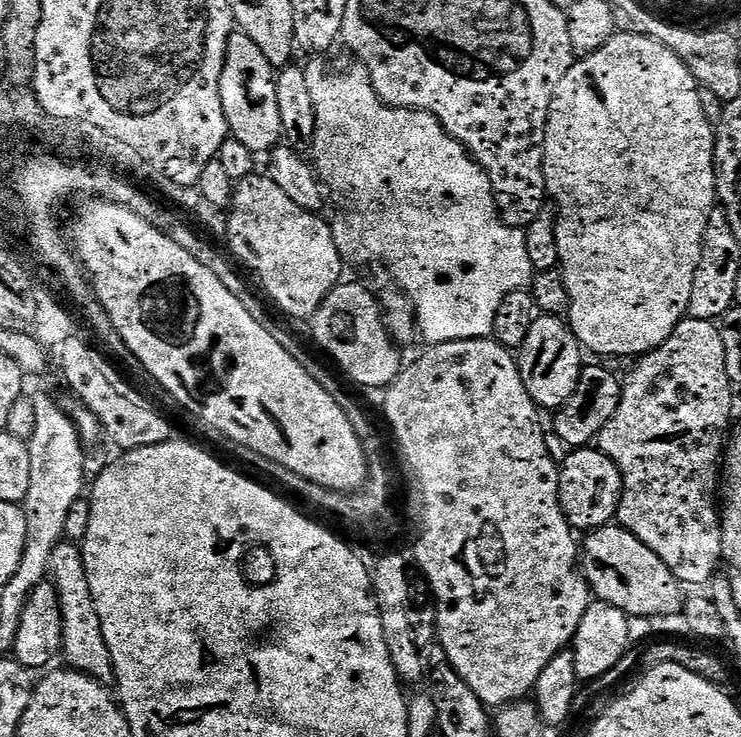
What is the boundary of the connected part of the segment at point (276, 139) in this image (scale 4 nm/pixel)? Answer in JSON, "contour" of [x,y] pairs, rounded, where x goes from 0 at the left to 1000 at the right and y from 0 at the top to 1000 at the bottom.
{"contour":[[[314,42],[308,53],[297,113],[300,149],[305,155],[312,189],[327,193],[327,198],[337,198],[337,204],[347,209],[366,208],[379,194],[383,182],[379,151],[375,149],[374,102],[374,94],[359,84],[359,73],[337,57],[335,47]]]}

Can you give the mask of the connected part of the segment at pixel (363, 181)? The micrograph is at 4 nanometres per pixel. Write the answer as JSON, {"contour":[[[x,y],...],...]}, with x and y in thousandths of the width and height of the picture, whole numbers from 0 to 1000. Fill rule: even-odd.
{"contour":[[[421,79],[417,87],[413,87],[413,96],[417,109],[420,132],[424,133],[424,155],[428,156],[428,176],[424,185],[422,195],[420,198],[420,210],[426,210],[426,217],[424,216],[425,227],[429,229],[436,248],[440,251],[441,259],[453,270],[453,277],[460,282],[460,288],[455,290],[453,299],[447,300],[448,316],[451,318],[451,328],[456,334],[459,341],[459,349],[464,351],[471,360],[475,358],[514,358],[532,379],[536,380],[538,395],[544,396],[547,402],[551,403],[556,410],[556,417],[561,425],[561,431],[564,436],[564,450],[570,457],[572,456],[574,468],[582,469],[584,467],[601,467],[602,464],[613,464],[614,461],[652,461],[655,459],[664,456],[664,449],[667,448],[667,426],[672,426],[672,415],[677,415],[677,404],[683,404],[683,399],[695,396],[698,393],[707,393],[714,389],[718,384],[718,377],[721,373],[721,365],[718,357],[715,355],[715,345],[710,345],[710,323],[707,322],[709,311],[704,309],[690,309],[687,304],[683,304],[677,294],[675,293],[675,286],[669,284],[669,266],[664,261],[664,248],[657,236],[653,235],[653,229],[632,210],[630,204],[623,199],[619,193],[607,183],[606,179],[598,174],[591,166],[588,157],[580,156],[578,152],[563,152],[553,147],[529,147],[525,141],[518,141],[516,133],[505,122],[502,115],[502,109],[497,104],[497,94],[490,90],[479,90],[471,98],[447,98],[445,94],[437,92],[436,80]]]}

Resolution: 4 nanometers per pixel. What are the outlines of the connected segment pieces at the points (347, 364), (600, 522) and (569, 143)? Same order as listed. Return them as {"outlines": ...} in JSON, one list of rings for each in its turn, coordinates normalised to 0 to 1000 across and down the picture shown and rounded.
{"outlines":[[[[460,383],[453,387],[453,392],[437,406],[435,415],[420,430],[421,456],[448,482],[448,488],[476,516],[480,521],[487,521],[491,526],[522,528],[525,521],[530,521],[540,512],[548,488],[540,484],[541,474],[529,459],[524,448],[521,430],[514,408],[507,407],[507,402],[491,385],[468,385]]],[[[804,605],[780,608],[765,616],[768,619],[756,630],[756,685],[767,710],[772,712],[773,718],[783,720],[784,716],[784,723],[788,725],[798,722],[802,716],[812,716],[816,711],[827,710],[837,692],[837,670],[842,665],[834,632]]],[[[837,41],[806,71],[795,71],[779,80],[772,94],[758,106],[745,134],[737,166],[734,194],[734,254],[750,278],[753,289],[753,368],[761,374],[764,393],[769,393],[769,421],[764,430],[772,452],[780,459],[784,472],[799,478],[800,484],[853,483],[862,486],[881,478],[904,453],[910,453],[919,434],[928,429],[931,393],[937,393],[937,372],[942,366],[942,350],[947,350],[947,334],[953,318],[953,301],[969,281],[966,270],[966,180],[964,170],[947,149],[946,118],[931,100],[928,91],[893,57],[866,49],[857,41]]]]}

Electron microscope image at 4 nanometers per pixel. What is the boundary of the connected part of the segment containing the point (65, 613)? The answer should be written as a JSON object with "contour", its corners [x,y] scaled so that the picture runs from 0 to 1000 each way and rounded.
{"contour":[[[82,735],[67,757],[67,787],[76,794],[84,822],[84,852],[86,855],[86,882],[84,886],[90,905],[113,912],[136,925],[152,921],[151,894],[138,860],[138,844],[121,806],[121,784],[116,779],[112,748],[101,737]]]}

